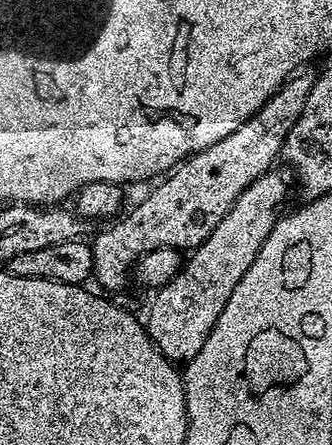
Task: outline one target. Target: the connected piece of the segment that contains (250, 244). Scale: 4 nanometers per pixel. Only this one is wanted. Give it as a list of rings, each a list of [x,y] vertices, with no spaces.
[[[273,167],[254,179],[254,183],[238,195],[234,207],[222,215],[222,223],[206,235],[197,249],[187,254],[178,275],[155,290],[153,297],[156,298],[148,309],[146,328],[166,360],[186,363],[202,351],[202,343],[206,343],[206,335],[210,335],[214,323],[218,323],[222,307],[226,307],[230,295],[234,295],[234,287],[238,287],[242,275],[250,271],[250,263],[254,263],[258,251],[262,251],[262,243],[266,243],[281,216],[280,208],[288,197],[288,181],[290,185],[289,174],[280,167]]]

